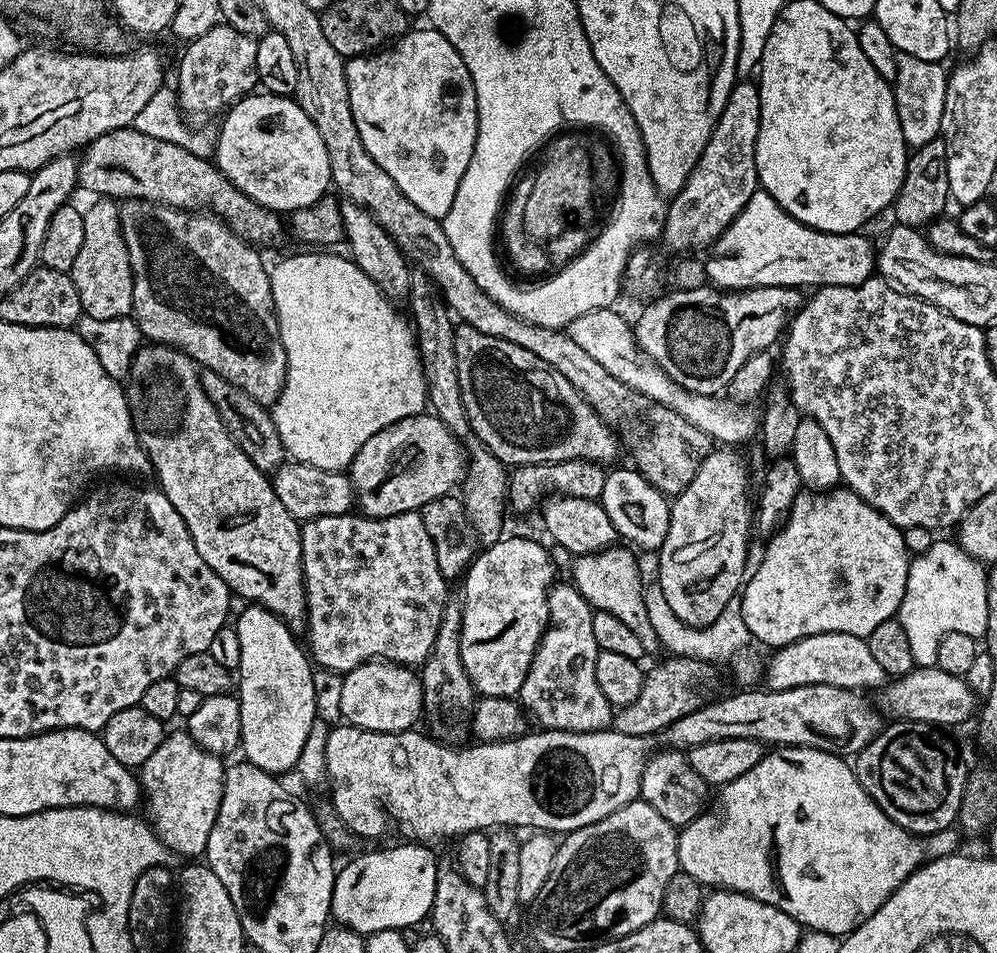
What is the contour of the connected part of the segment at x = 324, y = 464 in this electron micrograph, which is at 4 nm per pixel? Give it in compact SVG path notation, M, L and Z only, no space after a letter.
M304 250L301 256L288 256L275 269L271 269L272 297L276 307L278 318L278 330L282 338L282 346L286 350L286 362L288 373L284 389L275 404L271 405L272 421L278 430L278 434L284 443L285 453L295 463L318 466L318 470L330 470L331 472L344 472L351 465L353 458L362 450L362 442L366 438L374 438L378 430L386 430L394 422L398 422L407 416L418 416L425 411L428 404L428 384L424 380L424 365L420 358L420 349L416 347L414 328L407 319L404 320L396 313L397 305L370 282L366 274L347 255L335 256L332 250Z

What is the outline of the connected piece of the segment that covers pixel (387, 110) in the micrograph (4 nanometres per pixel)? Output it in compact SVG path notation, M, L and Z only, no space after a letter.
M431 26L415 28L405 32L399 40L383 50L377 50L369 56L351 57L345 63L344 69L350 90L350 110L354 114L354 126L358 126L358 138L362 138L362 146L366 146L366 150L370 150L370 158L374 158L374 162L378 162L378 166L382 166L382 170L386 170L386 174L390 174L390 178L394 178L398 190L402 190L402 194L406 194L406 198L410 198L410 202L414 202L414 206L418 206L418 210L422 210L422 214L430 214L435 220L443 221L450 206L454 206L454 194L458 194L458 182L462 182L462 174L466 174L466 166L470 164L470 158L474 152L474 142L478 132L476 95L474 94L474 82L470 78L470 70L466 66L466 62L462 62L458 50L454 50L454 46L450 46L448 39Z

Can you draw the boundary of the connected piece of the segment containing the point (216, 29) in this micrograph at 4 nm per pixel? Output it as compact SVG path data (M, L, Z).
M223 22L206 30L202 38L194 38L183 45L180 73L176 76L174 91L176 103L183 115L212 116L223 113L233 102L255 93L258 88L258 50L256 40L234 30Z

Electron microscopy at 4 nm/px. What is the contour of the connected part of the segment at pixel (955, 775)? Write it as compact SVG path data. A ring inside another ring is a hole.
M897 719L889 728L888 725L881 727L880 733L855 757L854 767L856 777L870 798L874 798L877 806L908 832L927 838L957 823L970 768L960 761L960 752L956 749L955 742L939 727L919 724L916 720Z

